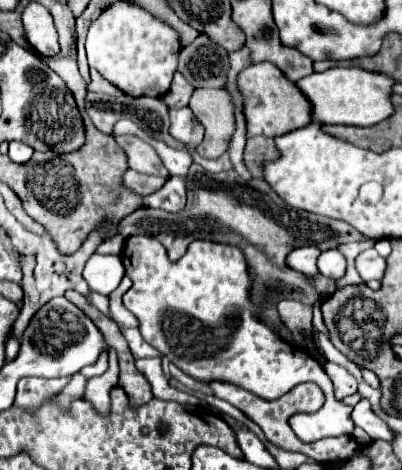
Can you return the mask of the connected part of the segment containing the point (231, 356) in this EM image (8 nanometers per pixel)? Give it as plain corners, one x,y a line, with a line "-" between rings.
135,235
127,239
121,257
127,275
133,281
133,287
123,297
125,307
139,319
143,339
153,345
161,355
165,355
171,363
175,363
181,371
203,383
233,383
249,393
255,393
261,399
279,399
299,383
317,383
325,395
325,405
311,415
293,415
289,419
289,425
295,435
305,443
313,443
325,437
353,433
355,425
351,421
351,407
333,397
331,379
323,371
321,363
315,361
315,357
311,357
311,353
307,353
305,349
297,349
295,345
285,343
257,319
255,305
249,301
249,273
245,267
245,259
237,247
197,239
193,245
189,245
187,253
177,263
173,263
169,261
165,247
157,243
157,239

